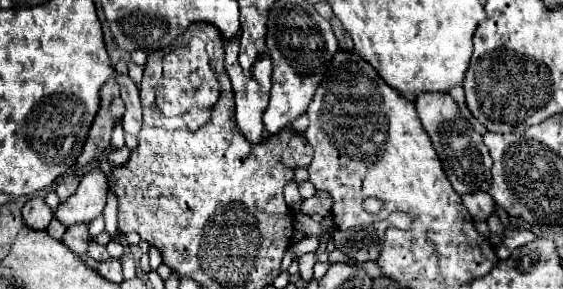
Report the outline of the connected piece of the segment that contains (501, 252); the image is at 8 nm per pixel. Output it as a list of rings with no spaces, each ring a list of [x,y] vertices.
[[[506,229],[504,231],[504,237],[502,237],[502,243],[500,247],[496,249],[496,255],[500,259],[508,259],[510,253],[516,249],[516,247],[522,247],[530,241],[534,241],[538,235],[534,231],[526,231],[526,229]]]

